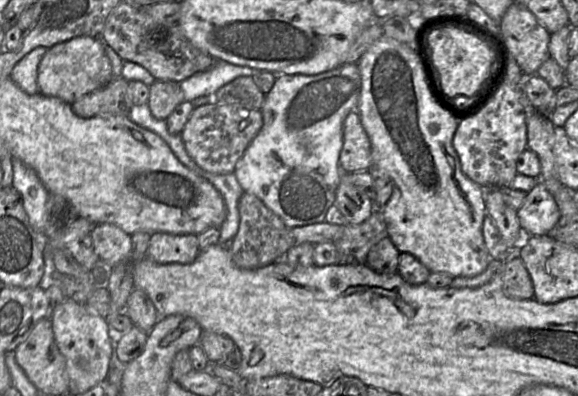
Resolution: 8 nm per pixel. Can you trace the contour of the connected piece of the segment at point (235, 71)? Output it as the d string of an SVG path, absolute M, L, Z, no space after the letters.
M216 61L211 68L198 72L179 84L184 101L192 102L201 96L214 96L221 87L238 77L252 76L256 79L260 72L248 66Z

